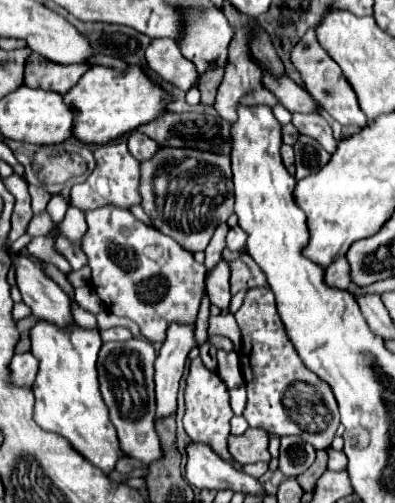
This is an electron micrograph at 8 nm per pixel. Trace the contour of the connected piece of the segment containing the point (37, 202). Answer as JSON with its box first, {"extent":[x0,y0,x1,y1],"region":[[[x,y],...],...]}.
{"extent":[28,185,51,213],"region":[[[28,185],[31,196],[31,207],[33,213],[39,213],[46,210],[47,204],[51,199],[51,195],[41,186]]]}

